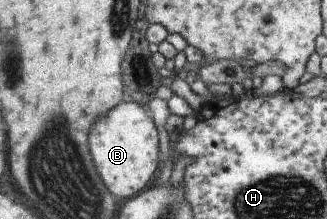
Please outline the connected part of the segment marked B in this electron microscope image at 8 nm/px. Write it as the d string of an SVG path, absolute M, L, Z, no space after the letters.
M121 102L89 131L89 153L99 179L120 202L139 193L157 167L158 133L145 106L137 102Z

